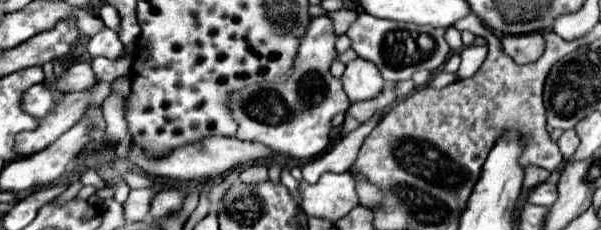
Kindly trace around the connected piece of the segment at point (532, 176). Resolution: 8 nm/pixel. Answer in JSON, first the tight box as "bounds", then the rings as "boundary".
{"bounds":[524,166,550,190],"boundary":[[[526,166],[526,178],[524,178],[524,186],[528,190],[532,190],[534,186],[538,186],[542,180],[548,180],[550,172],[546,172],[544,168],[538,166]]]}

